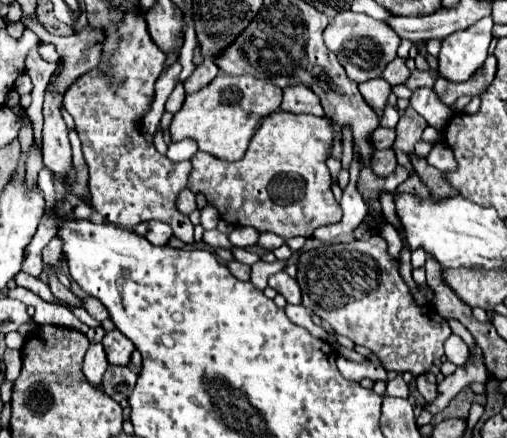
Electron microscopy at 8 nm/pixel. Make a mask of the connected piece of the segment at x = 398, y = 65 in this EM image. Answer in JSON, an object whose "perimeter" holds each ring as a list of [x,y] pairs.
{"perimeter":[[[395,58],[383,72],[383,78],[391,84],[391,86],[399,86],[399,84],[405,84],[405,80],[409,78],[409,70],[405,66],[405,60],[401,58]]]}

